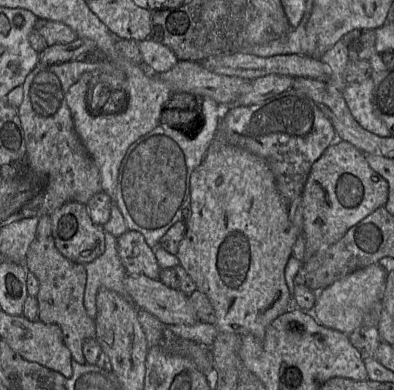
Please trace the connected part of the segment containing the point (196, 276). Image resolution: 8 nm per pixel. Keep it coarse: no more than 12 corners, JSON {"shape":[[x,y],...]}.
{"shape":[[218,129],[176,256],[217,330],[293,306],[299,236],[267,162]]}

